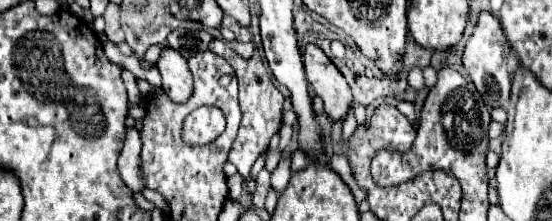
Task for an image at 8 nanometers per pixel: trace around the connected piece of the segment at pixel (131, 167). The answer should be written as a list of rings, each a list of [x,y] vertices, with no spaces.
[[[128,129],[126,143],[118,159],[118,169],[124,183],[136,193],[142,193],[146,189],[144,183],[140,183],[140,147],[140,133],[136,129]]]

